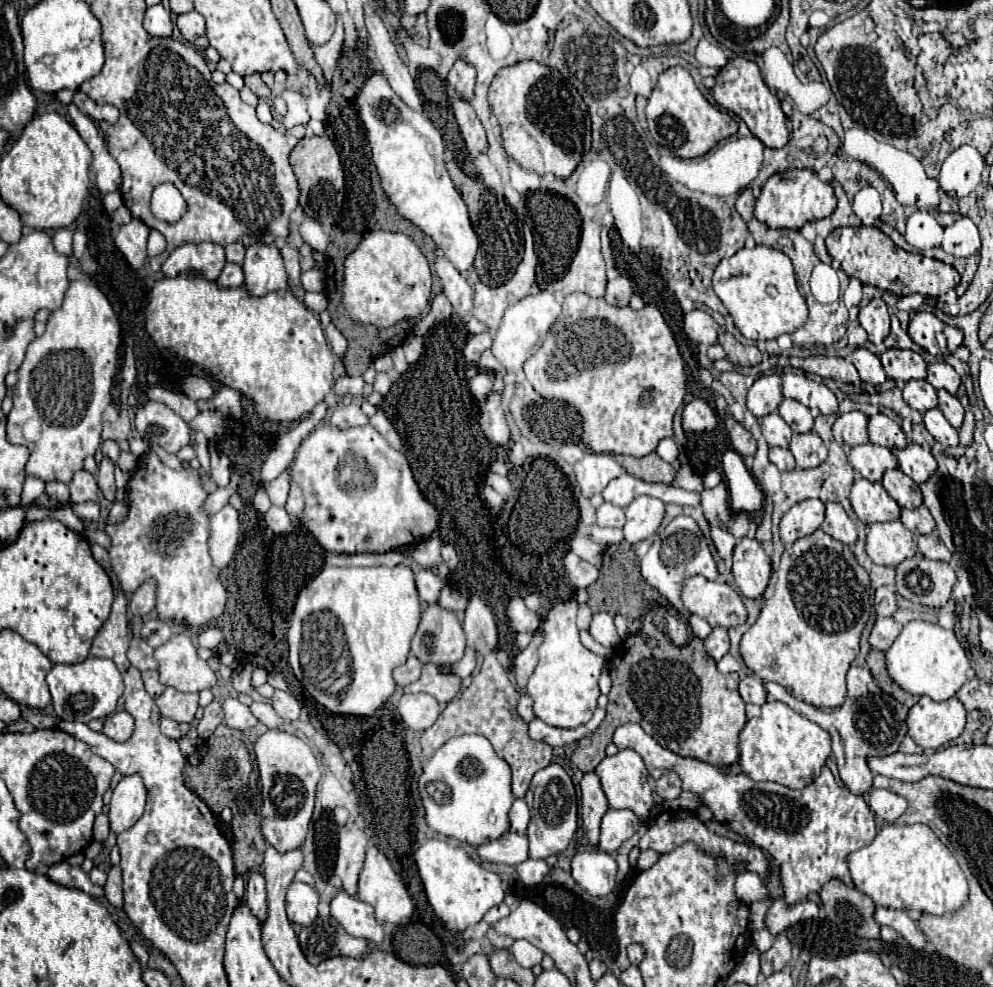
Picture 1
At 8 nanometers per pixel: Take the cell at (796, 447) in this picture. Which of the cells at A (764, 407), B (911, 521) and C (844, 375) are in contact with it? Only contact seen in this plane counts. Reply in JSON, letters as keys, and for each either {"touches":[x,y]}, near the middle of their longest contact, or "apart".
{"A":"apart","B":"apart","C":"apart"}

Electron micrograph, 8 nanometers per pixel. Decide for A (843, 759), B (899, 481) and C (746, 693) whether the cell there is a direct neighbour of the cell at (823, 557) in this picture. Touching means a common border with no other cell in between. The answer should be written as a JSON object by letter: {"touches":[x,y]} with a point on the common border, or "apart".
{"A":{"touches":[791,693]},"B":"apart","C":{"touches":[757,676]}}

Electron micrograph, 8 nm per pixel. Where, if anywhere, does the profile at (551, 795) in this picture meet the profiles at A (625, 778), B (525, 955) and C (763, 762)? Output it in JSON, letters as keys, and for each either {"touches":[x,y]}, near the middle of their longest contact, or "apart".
{"A":"apart","B":"apart","C":"apart"}

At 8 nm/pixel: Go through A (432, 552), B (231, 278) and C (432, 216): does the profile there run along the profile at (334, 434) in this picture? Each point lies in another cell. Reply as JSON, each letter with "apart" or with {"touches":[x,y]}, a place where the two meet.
{"A":{"touches":[425,539]},"B":"apart","C":"apart"}

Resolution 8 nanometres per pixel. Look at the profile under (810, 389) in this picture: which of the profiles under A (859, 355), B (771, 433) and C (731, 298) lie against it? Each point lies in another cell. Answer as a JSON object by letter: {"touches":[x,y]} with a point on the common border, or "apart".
{"A":"apart","B":"apart","C":"apart"}

